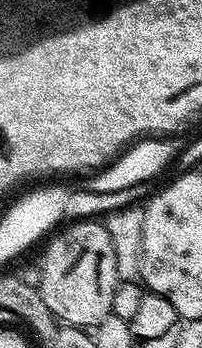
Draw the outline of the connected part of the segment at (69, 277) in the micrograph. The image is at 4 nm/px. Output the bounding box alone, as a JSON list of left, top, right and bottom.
[36,220,120,331]

